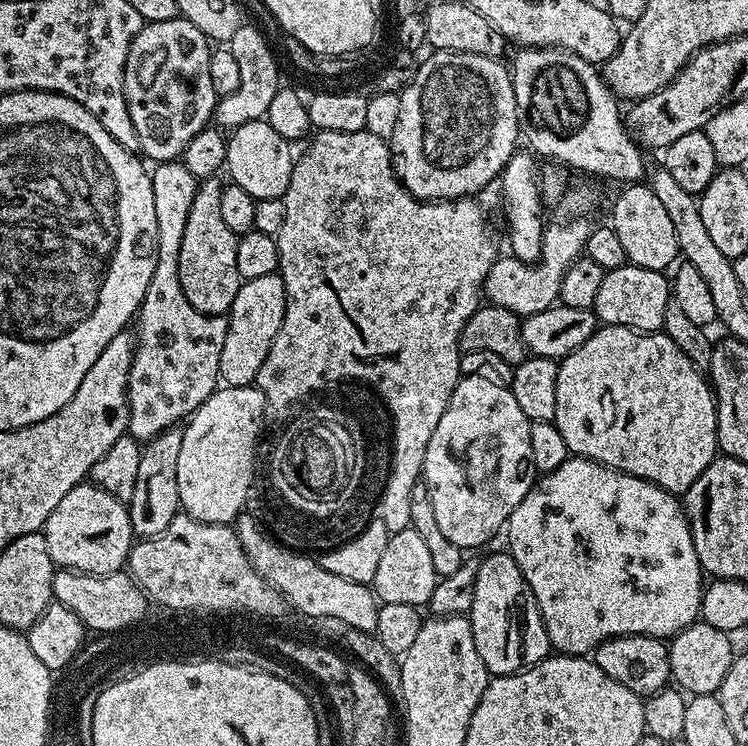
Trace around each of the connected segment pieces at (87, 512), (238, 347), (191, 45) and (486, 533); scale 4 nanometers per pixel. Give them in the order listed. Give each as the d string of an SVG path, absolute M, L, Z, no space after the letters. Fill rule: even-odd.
M91 482L74 486L74 490L70 490L70 494L66 494L58 506L54 506L42 531L46 538L46 550L50 550L50 558L57 569L85 572L91 576L105 576L121 571L128 563L128 554L134 543L129 505Z
M279 271L243 281L234 297L232 308L226 313L228 329L226 342L222 345L220 379L227 387L251 388L255 385L258 370L262 370L262 362L266 362L266 354L270 354L274 338L278 338L278 330L285 314L286 286Z
M183 18L145 23L140 33L132 40L124 67L124 93L130 119L137 132L139 151L149 161L152 159L153 162L169 162L183 157L190 138L194 138L194 134L198 134L203 128L209 127L218 99L214 82L210 79L211 57L212 48L208 37L202 30L198 30L198 26Z
M461 376L460 381L454 386L454 394L450 394L448 409L442 414L442 418L438 418L438 426L434 426L434 435L430 437L430 446L426 446L426 458L422 469L422 480L428 485L430 502L434 506L434 519L438 522L438 530L442 530L442 534L446 534L446 538L450 538L450 542L454 542L454 546L458 546L462 550L482 547L499 528L501 531L507 525L510 514L514 514L518 502L522 502L522 498L526 498L526 494L536 483L538 473L530 454L531 425L532 421L526 418L526 414L522 414L518 401L514 399L511 387L503 388L498 386L498 382L490 382L490 378L482 378L481 376Z

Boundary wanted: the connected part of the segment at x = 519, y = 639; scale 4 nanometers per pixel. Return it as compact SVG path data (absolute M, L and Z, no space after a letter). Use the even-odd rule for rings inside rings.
M507 550L492 552L484 561L481 559L477 563L474 602L467 617L474 630L474 646L478 646L478 654L492 676L509 676L515 672L522 672L525 668L542 662L550 654L548 635L544 629L540 607L535 602L530 603L528 584L524 580L522 570L518 570L518 562L514 562L512 553Z

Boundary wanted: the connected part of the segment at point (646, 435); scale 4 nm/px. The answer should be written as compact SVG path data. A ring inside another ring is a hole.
M605 324L597 327L596 332L578 346L578 350L565 356L558 364L558 391L556 400L556 418L558 434L566 438L566 446L573 456L585 456L587 460L593 460L599 464L606 465L607 468L616 468L620 472L625 472L631 476L637 476L643 480L649 480L651 484L656 484L673 494L683 494L684 491L710 466L710 462L718 454L716 442L716 398L705 373L674 346L674 342L663 331L658 332L636 332L626 326L614 326Z

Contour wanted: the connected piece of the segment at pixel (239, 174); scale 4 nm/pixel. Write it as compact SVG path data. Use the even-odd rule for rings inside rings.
M267 119L251 120L231 129L227 142L226 172L232 175L229 176L231 183L242 186L242 190L246 190L246 194L250 194L255 200L283 197L290 186L290 174L294 163L293 145L284 140L282 134L277 134Z

